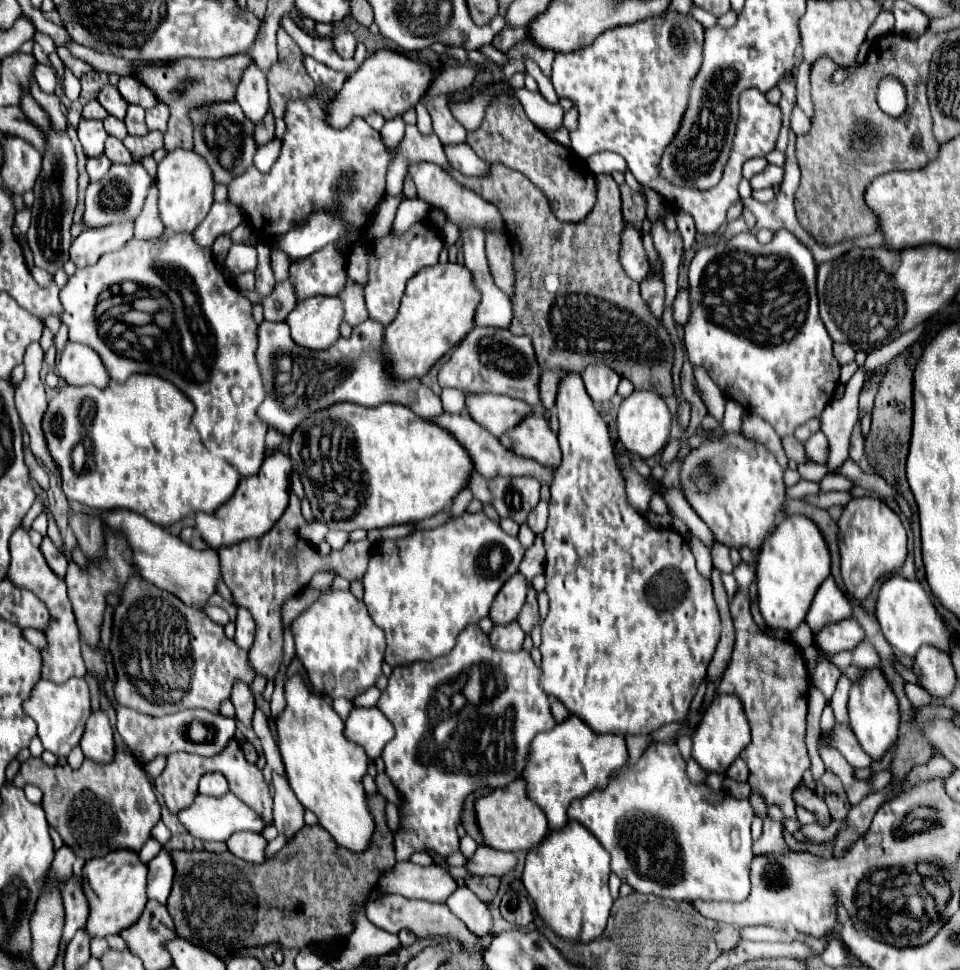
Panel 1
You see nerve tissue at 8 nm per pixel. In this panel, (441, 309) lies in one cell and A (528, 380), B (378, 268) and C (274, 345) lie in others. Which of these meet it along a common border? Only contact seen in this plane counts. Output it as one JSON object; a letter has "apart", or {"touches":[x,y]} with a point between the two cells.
{"A":{"touches":[460,340]},"B":{"touches":[404,290]},"C":{"touches":[386,366]}}

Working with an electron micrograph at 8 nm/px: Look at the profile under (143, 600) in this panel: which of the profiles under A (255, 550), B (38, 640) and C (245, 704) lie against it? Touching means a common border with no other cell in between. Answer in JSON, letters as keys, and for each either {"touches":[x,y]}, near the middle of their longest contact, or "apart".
{"A":{"touches":[250,663]},"B":"apart","C":{"touches":[233,683]}}

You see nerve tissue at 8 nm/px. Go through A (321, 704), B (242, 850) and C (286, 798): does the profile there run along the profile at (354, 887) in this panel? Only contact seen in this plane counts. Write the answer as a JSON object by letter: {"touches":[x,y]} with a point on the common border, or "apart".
{"A":{"touches":[347,847]},"B":{"touches":[244,859]},"C":{"touches":[296,832]}}

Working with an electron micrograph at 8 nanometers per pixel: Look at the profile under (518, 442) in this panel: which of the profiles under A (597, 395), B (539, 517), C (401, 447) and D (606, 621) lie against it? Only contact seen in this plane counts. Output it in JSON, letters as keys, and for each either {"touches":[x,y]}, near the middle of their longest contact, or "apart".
{"A":"apart","B":"apart","C":"apart","D":{"touches":[559,450]}}

